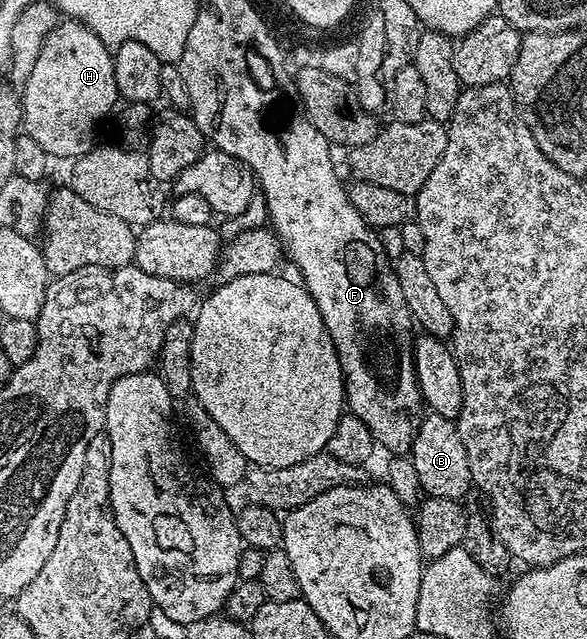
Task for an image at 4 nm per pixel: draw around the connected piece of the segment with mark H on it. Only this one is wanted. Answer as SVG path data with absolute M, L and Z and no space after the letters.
M62 21L58 26L52 28L48 33L48 37L44 41L44 49L40 49L40 57L36 57L36 65L32 69L32 74L26 78L24 86L20 91L22 101L22 122L24 124L25 134L32 137L32 141L36 141L44 148L44 153L48 153L55 160L67 159L73 161L79 159L84 153L88 153L90 148L95 146L94 130L98 127L98 122L109 113L114 107L114 102L119 102L120 96L116 89L116 77L114 76L114 57L111 48L104 46L100 41L100 37L96 37L96 33L92 33L84 24L77 21Z

